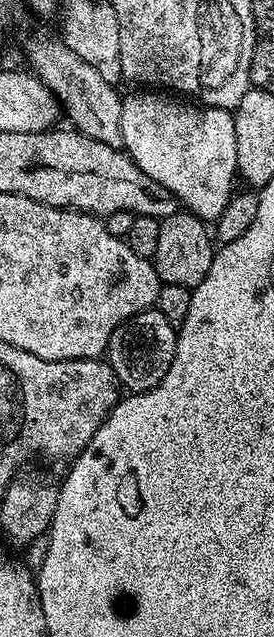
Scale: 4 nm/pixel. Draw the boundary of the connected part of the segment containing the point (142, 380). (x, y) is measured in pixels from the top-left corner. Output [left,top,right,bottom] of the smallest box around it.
[105,307,176,393]

